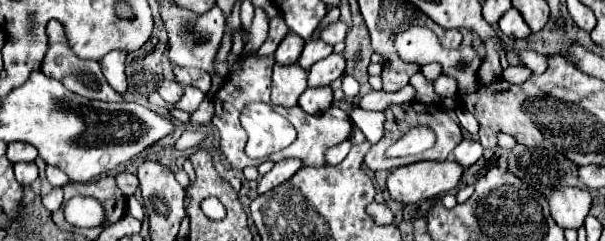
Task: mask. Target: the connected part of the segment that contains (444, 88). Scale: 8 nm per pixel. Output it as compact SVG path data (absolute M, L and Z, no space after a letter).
M441 75L433 81L435 85L435 91L437 95L443 99L443 97L451 97L455 91L457 91L457 85L455 85L455 79L453 77L447 77L447 75Z

